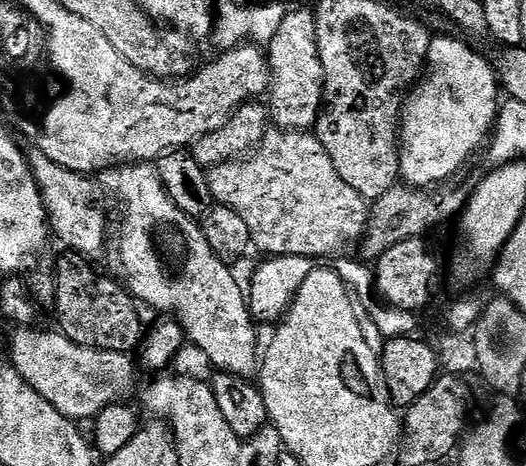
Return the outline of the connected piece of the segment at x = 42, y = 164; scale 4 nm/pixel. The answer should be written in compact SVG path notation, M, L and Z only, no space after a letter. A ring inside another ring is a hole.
M41 153L29 156L34 180L42 193L46 205L49 226L70 246L71 252L83 257L91 257L106 243L106 219L100 208L94 204L94 187L82 175L69 171L61 162L49 159Z

